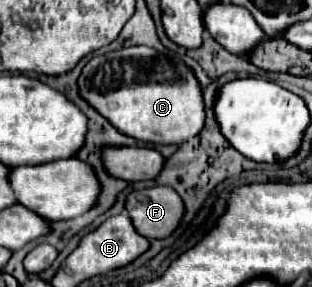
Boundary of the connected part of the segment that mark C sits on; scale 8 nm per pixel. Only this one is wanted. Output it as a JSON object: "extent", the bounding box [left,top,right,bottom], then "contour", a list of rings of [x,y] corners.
{"extent":[79,45,205,145],"contour":[[[135,45],[93,57],[79,77],[79,93],[121,133],[153,143],[181,145],[199,135],[205,123],[201,85],[193,69],[179,57],[169,57],[153,47]]]}

